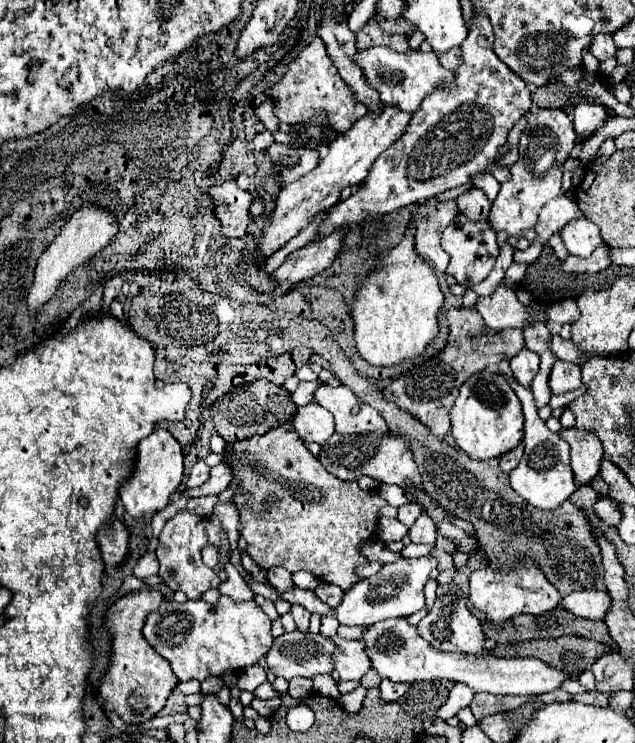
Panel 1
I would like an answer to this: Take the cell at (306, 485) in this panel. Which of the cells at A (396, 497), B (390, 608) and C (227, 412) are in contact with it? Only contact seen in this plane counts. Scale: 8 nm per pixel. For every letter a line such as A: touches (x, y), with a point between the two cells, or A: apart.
A: touches (382, 496)
B: touches (352, 586)
C: touches (255, 434)

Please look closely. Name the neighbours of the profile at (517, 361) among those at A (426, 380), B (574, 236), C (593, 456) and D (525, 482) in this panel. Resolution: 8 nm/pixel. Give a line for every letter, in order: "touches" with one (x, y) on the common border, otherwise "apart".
A: touches (517, 353)
B: apart
C: apart
D: touches (519, 382)

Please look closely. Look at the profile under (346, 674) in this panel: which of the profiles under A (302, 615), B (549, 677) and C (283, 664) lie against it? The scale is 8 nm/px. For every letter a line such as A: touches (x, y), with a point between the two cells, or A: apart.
A: apart
B: touches (366, 652)
C: touches (335, 653)

